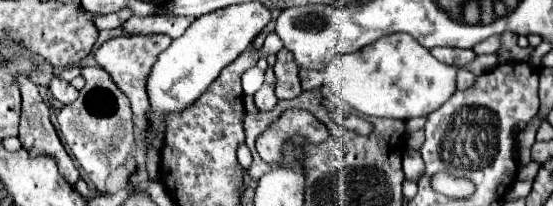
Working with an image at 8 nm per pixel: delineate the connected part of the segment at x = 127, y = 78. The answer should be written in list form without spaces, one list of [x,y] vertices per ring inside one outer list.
[[[148,34],[148,36],[118,36],[118,38],[110,38],[106,40],[94,54],[98,66],[102,66],[110,78],[114,80],[114,84],[128,96],[130,104],[132,104],[132,112],[134,112],[134,148],[128,156],[128,160],[134,164],[134,168],[138,166],[144,166],[148,170],[148,176],[150,178],[156,178],[158,176],[158,162],[160,162],[160,156],[156,156],[154,152],[148,154],[150,146],[144,144],[146,140],[146,126],[148,126],[148,96],[146,96],[146,74],[150,70],[150,66],[154,64],[154,58],[166,50],[170,46],[172,38],[166,36],[166,34]]]

